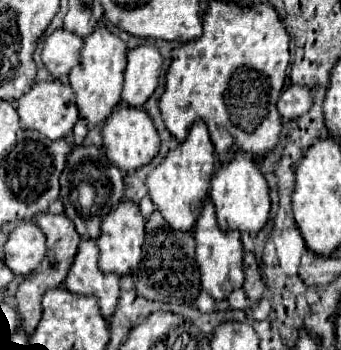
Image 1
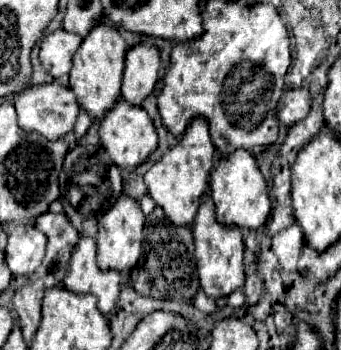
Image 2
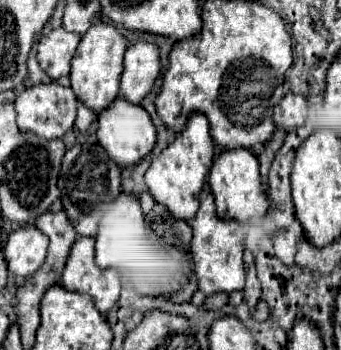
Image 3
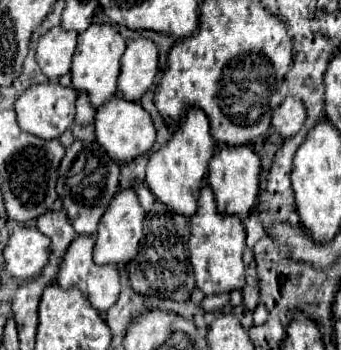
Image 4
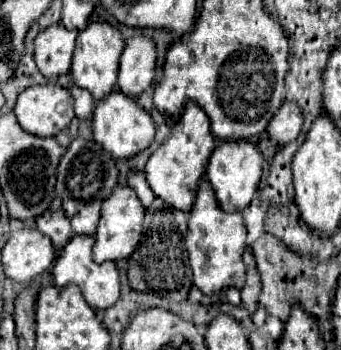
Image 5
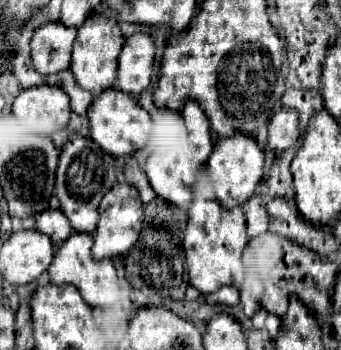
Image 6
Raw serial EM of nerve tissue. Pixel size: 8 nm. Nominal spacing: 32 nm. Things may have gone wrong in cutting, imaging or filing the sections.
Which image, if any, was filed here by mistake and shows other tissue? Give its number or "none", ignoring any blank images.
none

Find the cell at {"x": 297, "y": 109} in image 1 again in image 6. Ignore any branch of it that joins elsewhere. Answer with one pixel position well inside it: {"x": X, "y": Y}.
{"x": 283, "y": 129}

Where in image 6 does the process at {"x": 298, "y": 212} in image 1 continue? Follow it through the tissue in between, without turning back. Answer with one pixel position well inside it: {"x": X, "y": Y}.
{"x": 323, "y": 171}

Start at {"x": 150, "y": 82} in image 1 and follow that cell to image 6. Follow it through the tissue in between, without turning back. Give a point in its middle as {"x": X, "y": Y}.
{"x": 136, "y": 61}

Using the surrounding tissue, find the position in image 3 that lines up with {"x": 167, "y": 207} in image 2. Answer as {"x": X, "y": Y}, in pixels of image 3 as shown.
{"x": 167, "y": 207}

